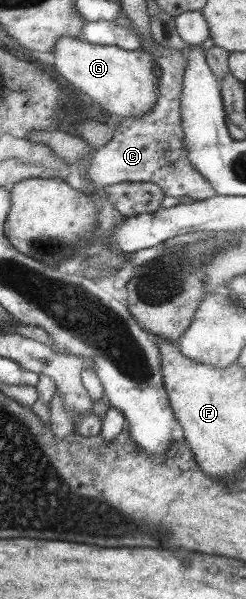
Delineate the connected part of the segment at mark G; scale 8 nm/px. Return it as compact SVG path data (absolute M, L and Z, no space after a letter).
M61 37L52 54L54 69L110 115L118 115L120 119L140 117L155 104L159 76L152 72L153 57L142 49L124 50L115 45L96 45L80 38Z

